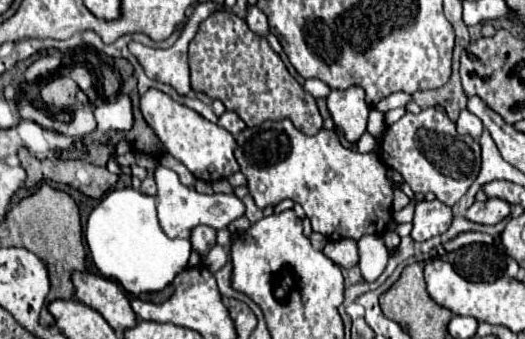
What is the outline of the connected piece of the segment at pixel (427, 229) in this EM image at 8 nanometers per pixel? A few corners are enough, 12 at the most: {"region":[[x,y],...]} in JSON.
{"region":[[440,200],[418,202],[412,238],[444,234],[452,210]]}

